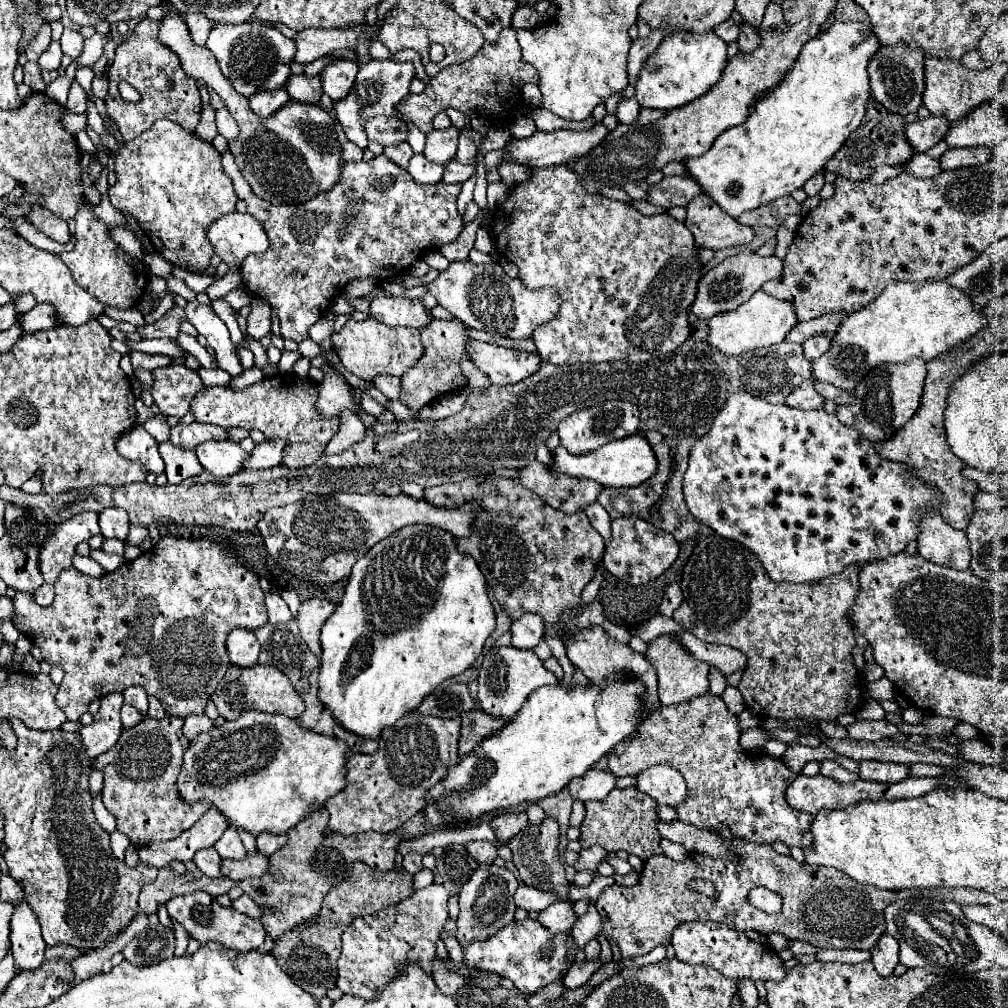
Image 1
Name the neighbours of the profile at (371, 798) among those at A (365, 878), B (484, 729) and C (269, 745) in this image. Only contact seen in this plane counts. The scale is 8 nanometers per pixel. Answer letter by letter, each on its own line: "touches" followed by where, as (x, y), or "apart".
A: apart
B: touches (458, 740)
C: touches (343, 786)

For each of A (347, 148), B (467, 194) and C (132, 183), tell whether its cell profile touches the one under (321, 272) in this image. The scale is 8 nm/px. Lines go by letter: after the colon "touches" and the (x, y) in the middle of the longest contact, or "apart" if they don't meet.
A: touches (352, 161)
B: touches (456, 201)
C: touches (229, 177)

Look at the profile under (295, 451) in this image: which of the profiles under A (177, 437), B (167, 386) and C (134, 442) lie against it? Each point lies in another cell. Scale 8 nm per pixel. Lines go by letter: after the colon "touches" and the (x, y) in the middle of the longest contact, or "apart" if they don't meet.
A: touches (211, 423)
B: touches (194, 397)
C: apart

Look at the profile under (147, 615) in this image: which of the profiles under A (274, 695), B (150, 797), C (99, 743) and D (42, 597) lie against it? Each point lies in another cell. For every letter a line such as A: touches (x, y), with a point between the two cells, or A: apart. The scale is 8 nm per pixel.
A: touches (219, 681)
B: touches (175, 715)
C: touches (110, 693)
D: touches (42, 605)

